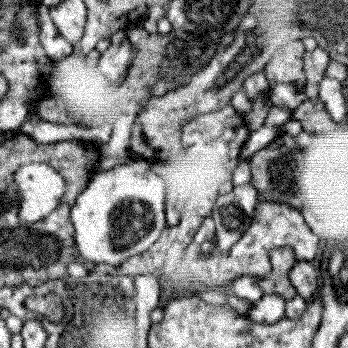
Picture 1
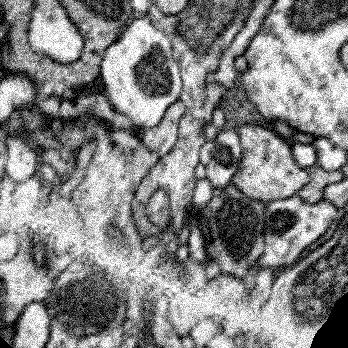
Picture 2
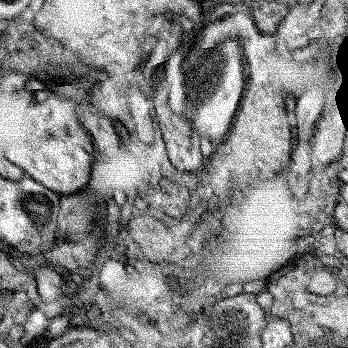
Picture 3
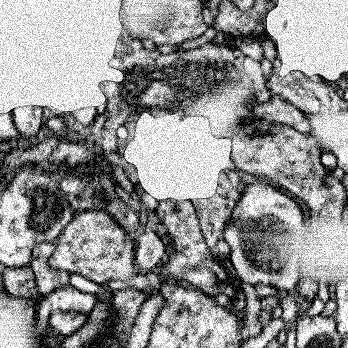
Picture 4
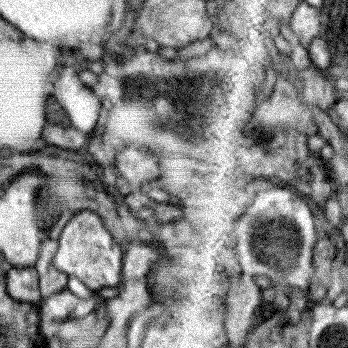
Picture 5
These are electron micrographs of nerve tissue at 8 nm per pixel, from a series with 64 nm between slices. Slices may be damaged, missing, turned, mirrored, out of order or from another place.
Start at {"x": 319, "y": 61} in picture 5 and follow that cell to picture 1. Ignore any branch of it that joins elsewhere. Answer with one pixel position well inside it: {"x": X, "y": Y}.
{"x": 56, "y": 49}

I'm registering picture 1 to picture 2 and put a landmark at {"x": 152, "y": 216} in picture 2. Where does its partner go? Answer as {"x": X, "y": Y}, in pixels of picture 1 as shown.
{"x": 210, "y": 133}

